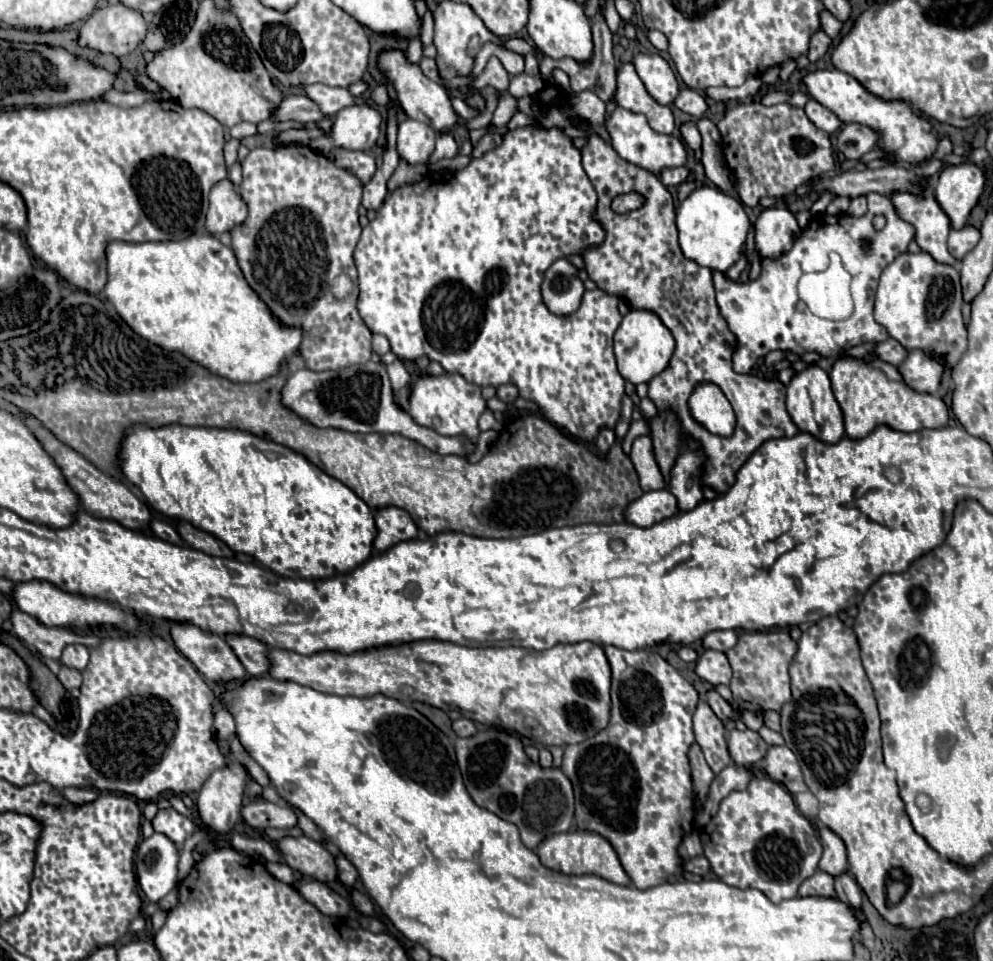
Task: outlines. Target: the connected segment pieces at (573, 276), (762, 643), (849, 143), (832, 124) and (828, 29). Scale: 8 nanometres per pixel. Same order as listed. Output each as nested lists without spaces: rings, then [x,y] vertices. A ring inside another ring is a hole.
[[[556,260],[544,274],[542,296],[544,304],[552,314],[564,316],[580,308],[584,294],[584,282],[578,276],[578,270],[568,260]]]
[[[740,632],[738,644],[726,652],[730,666],[734,670],[730,690],[738,710],[764,714],[768,710],[780,712],[786,702],[792,700],[790,694],[790,664],[798,652],[798,642],[790,638],[788,632]]]
[[[846,124],[838,134],[838,150],[852,160],[870,152],[876,144],[876,134],[862,124]]]
[[[810,100],[810,102],[804,106],[804,112],[806,112],[806,116],[808,116],[820,130],[824,130],[824,132],[828,132],[828,134],[840,130],[840,126],[842,126],[840,118],[838,118],[834,112],[830,112],[828,108],[824,108],[824,106],[822,106],[820,102],[816,102],[816,100]]]
[[[824,10],[824,12],[822,12],[820,22],[822,22],[822,30],[824,30],[830,38],[836,38],[836,36],[840,34],[840,30],[842,30],[842,22],[840,22],[840,20],[836,20],[828,10]]]

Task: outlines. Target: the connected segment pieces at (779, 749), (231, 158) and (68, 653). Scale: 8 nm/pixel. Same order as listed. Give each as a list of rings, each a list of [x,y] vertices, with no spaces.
[[[770,746],[768,748],[766,772],[772,780],[778,780],[780,784],[784,784],[792,794],[806,790],[798,758],[788,746]]]
[[[230,138],[230,140],[226,142],[226,146],[224,146],[224,158],[226,158],[226,166],[228,166],[228,168],[236,162],[238,146],[240,146],[240,142],[238,142],[238,140],[234,140],[234,138]]]
[[[82,644],[66,646],[64,652],[62,652],[62,664],[70,666],[70,668],[78,668],[78,670],[84,670],[84,668],[86,668],[88,658],[90,658],[90,652],[88,652],[88,648],[82,646]]]

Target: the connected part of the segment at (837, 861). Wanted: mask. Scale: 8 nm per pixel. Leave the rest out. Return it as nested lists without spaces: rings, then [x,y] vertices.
[[[828,828],[820,830],[820,840],[824,846],[822,860],[818,864],[818,870],[828,872],[830,876],[840,876],[848,872],[848,858],[846,858],[846,848],[844,842]]]

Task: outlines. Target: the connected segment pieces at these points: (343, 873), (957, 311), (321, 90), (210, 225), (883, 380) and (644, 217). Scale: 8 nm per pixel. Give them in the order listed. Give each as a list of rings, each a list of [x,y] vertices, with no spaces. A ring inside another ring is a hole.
[[[338,856],[336,864],[338,864],[338,876],[340,876],[340,880],[346,886],[354,886],[354,882],[358,880],[358,870],[352,866],[352,862],[346,860],[344,856]]]
[[[918,252],[900,254],[888,264],[880,276],[874,318],[896,338],[906,350],[922,350],[942,362],[942,386],[939,393],[943,398],[950,386],[950,376],[962,354],[966,352],[966,326],[962,318],[962,288],[960,274],[954,266],[938,264],[930,254]]]
[[[310,84],[306,86],[306,94],[322,108],[326,116],[334,116],[346,106],[356,104],[356,98],[348,92],[348,88],[332,88],[326,84]]]
[[[220,180],[210,192],[210,206],[206,214],[206,232],[216,236],[240,226],[248,216],[244,200],[238,196],[230,180]]]
[[[840,358],[830,370],[834,396],[844,414],[846,436],[852,440],[866,438],[874,428],[888,426],[898,432],[918,432],[922,428],[944,428],[948,424],[948,408],[940,396],[918,394],[908,388],[896,366],[880,360]]]
[[[600,136],[588,138],[588,144],[582,148],[582,164],[598,192],[598,220],[602,220],[602,226],[606,228],[604,244],[584,252],[582,256],[586,262],[586,272],[598,288],[626,298],[632,308],[656,312],[672,332],[676,340],[674,356],[668,368],[648,382],[648,396],[654,400],[658,410],[674,408],[678,412],[682,436],[694,436],[700,440],[708,458],[702,472],[702,484],[708,484],[718,494],[724,494],[732,488],[738,468],[756,448],[768,440],[792,438],[798,434],[796,424],[786,412],[786,386],[780,380],[760,380],[748,374],[736,374],[732,370],[734,336],[730,336],[730,330],[718,312],[712,270],[702,268],[682,256],[682,250],[678,248],[678,230],[674,224],[674,200],[666,186],[654,174],[634,168],[634,164],[626,164],[626,160],[622,160]],[[630,192],[644,196],[644,204],[626,214],[612,212],[612,200]],[[704,382],[716,384],[736,412],[738,424],[734,434],[728,438],[710,434],[690,414],[688,400]]]

